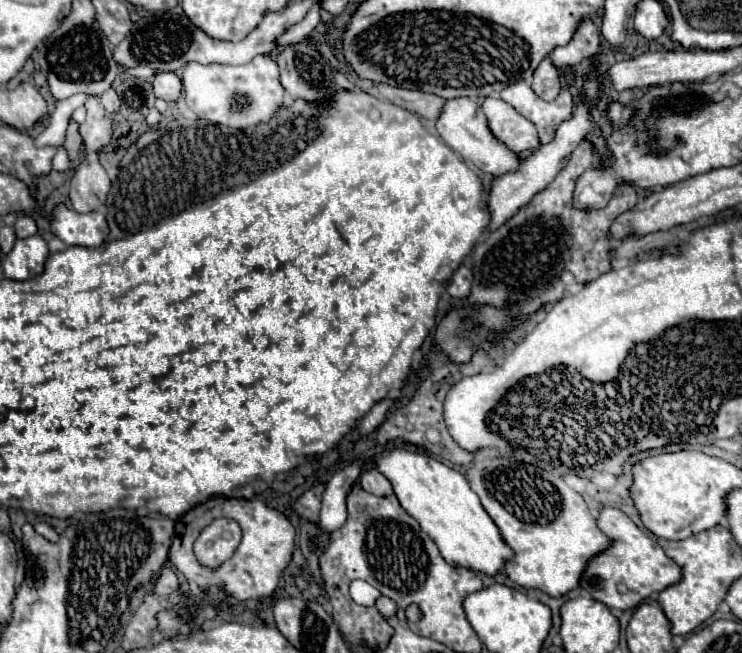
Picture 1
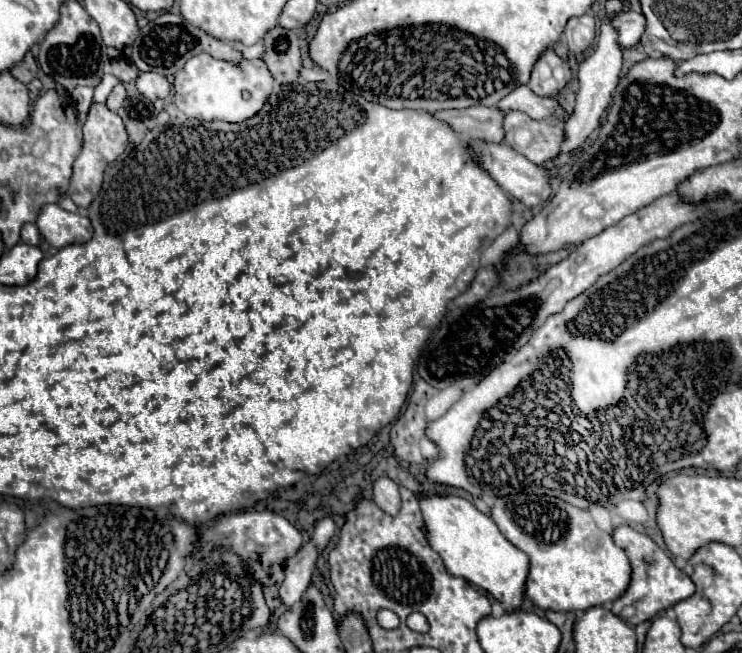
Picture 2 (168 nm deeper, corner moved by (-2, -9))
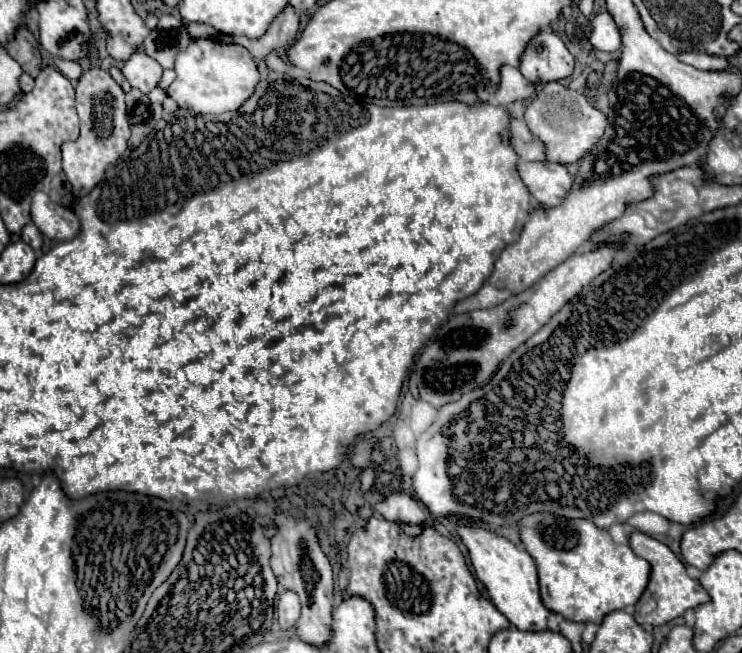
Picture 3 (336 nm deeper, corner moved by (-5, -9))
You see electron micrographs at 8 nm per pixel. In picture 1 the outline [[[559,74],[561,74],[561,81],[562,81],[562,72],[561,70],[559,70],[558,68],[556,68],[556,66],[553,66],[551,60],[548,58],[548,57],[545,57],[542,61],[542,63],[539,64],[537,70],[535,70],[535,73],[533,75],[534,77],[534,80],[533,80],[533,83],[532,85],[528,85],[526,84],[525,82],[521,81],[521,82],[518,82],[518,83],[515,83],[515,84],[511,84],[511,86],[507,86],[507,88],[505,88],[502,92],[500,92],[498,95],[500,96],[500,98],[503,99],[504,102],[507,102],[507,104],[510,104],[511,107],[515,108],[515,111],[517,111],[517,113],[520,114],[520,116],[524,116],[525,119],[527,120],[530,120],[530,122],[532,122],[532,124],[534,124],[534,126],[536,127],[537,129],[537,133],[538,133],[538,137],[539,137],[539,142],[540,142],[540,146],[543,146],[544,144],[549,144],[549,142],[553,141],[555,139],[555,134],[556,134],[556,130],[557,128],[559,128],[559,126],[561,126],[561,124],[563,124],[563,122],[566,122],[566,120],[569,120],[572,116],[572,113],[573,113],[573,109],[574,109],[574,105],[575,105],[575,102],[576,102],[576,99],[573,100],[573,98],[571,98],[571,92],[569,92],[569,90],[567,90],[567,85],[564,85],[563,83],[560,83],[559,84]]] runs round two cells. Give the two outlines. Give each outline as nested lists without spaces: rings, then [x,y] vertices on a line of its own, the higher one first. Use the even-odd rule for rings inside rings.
[[[545,57],[542,63],[539,64],[533,75],[534,80],[530,87],[535,92],[535,95],[539,96],[540,100],[545,100],[545,102],[556,100],[564,85],[563,83],[559,84],[559,74],[561,74],[562,81],[561,70],[553,66],[548,57]]]
[[[521,81],[507,86],[498,94],[515,111],[530,120],[537,129],[540,146],[555,139],[557,128],[572,116],[576,99],[571,98],[567,85],[553,102],[545,102],[535,95],[530,85]]]

